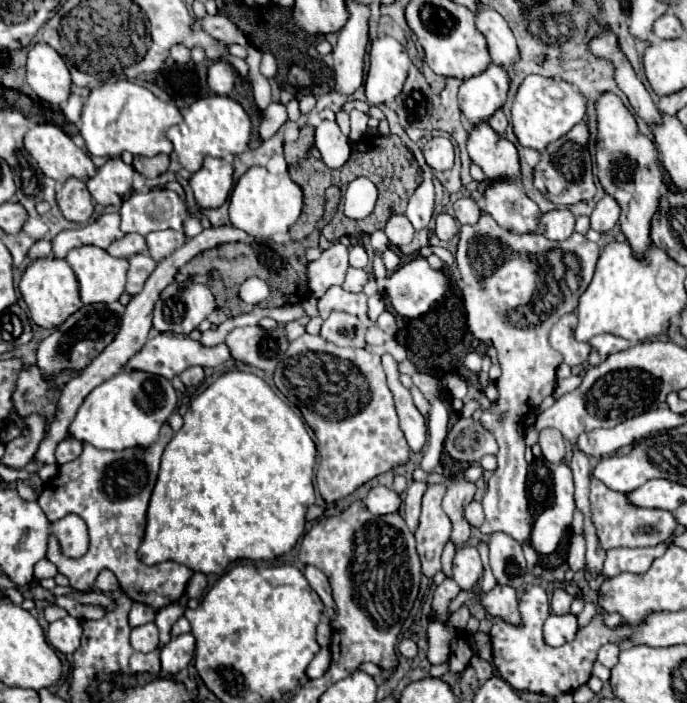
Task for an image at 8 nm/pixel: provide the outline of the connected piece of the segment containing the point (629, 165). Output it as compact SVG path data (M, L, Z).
M604 92L596 100L596 116L598 116L598 134L596 134L596 166L598 180L606 194L610 194L622 208L620 226L634 246L634 254L642 254L646 246L650 246L650 220L660 200L658 182L662 188L662 172L658 170L658 154L656 146L650 138L646 138L632 116L632 112L624 106L620 96L612 92Z

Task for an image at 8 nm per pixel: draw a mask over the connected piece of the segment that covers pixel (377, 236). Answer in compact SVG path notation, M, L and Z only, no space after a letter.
M376 230L372 236L370 236L370 244L376 252L384 252L388 248L388 236L384 234L384 230Z

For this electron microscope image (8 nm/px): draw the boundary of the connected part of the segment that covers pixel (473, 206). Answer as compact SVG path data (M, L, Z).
M462 196L454 202L454 218L460 222L460 224L474 224L478 220L478 214L480 214L480 206L468 198L468 196Z

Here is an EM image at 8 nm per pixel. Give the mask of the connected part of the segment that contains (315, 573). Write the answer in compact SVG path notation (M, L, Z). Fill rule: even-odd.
M306 566L304 570L304 576L306 580L310 582L312 590L322 598L324 606L326 606L326 616L328 618L334 618L334 600L332 600L332 594L330 594L330 584L328 584L328 578L324 576L322 570L318 570L316 566Z

